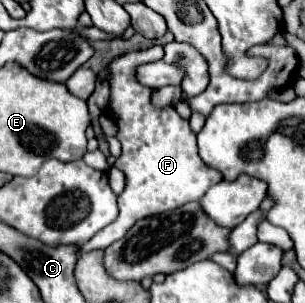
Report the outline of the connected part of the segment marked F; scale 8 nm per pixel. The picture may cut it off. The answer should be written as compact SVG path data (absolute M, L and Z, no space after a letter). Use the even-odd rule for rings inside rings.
M151 47L147 51L129 51L119 55L107 65L111 97L107 105L107 117L115 121L117 133L123 151L115 161L115 167L125 173L125 189L119 195L119 217L115 223L101 229L95 237L81 243L79 253L93 249L105 249L111 243L119 241L139 219L153 217L171 209L177 209L189 201L197 201L205 191L223 179L221 171L207 167L199 153L195 133L189 127L187 119L181 119L175 107L155 107L151 103L151 87L143 87L135 79L135 67L159 61L164 56L164 47Z

